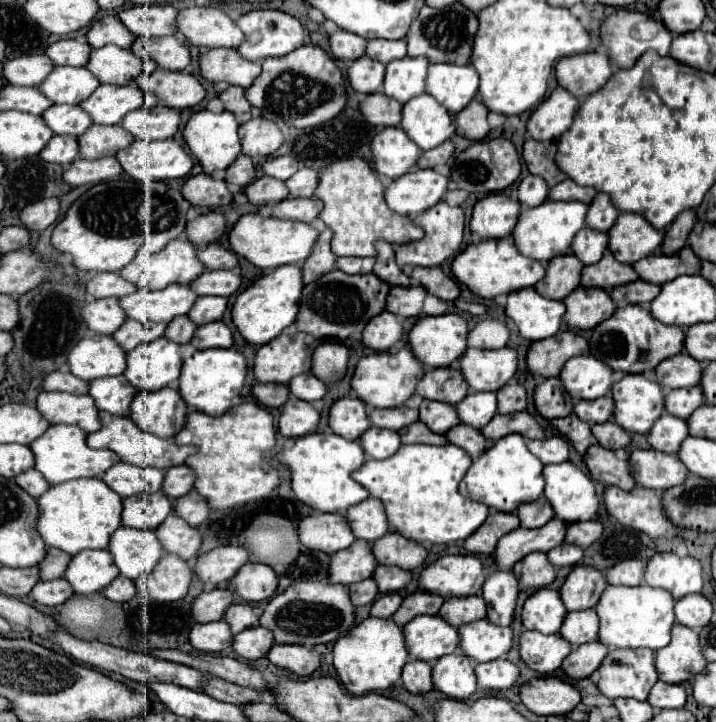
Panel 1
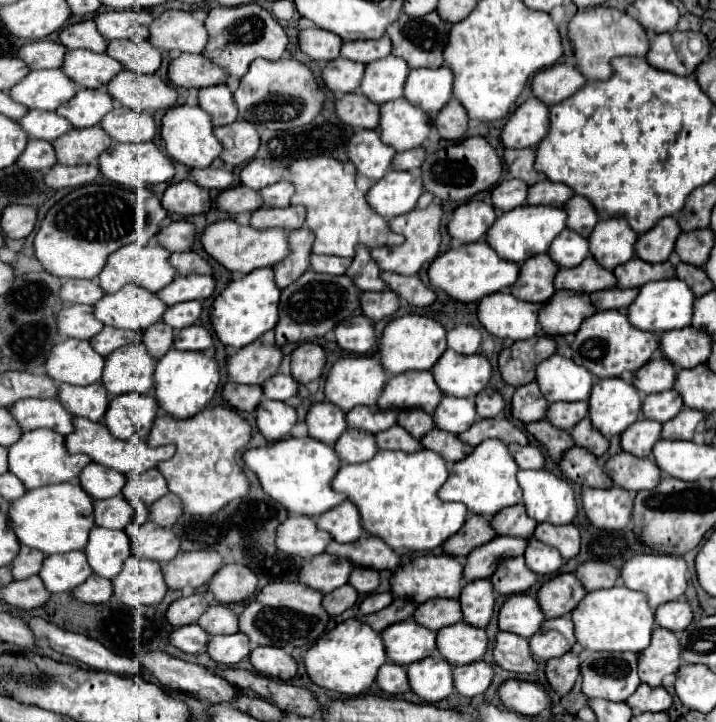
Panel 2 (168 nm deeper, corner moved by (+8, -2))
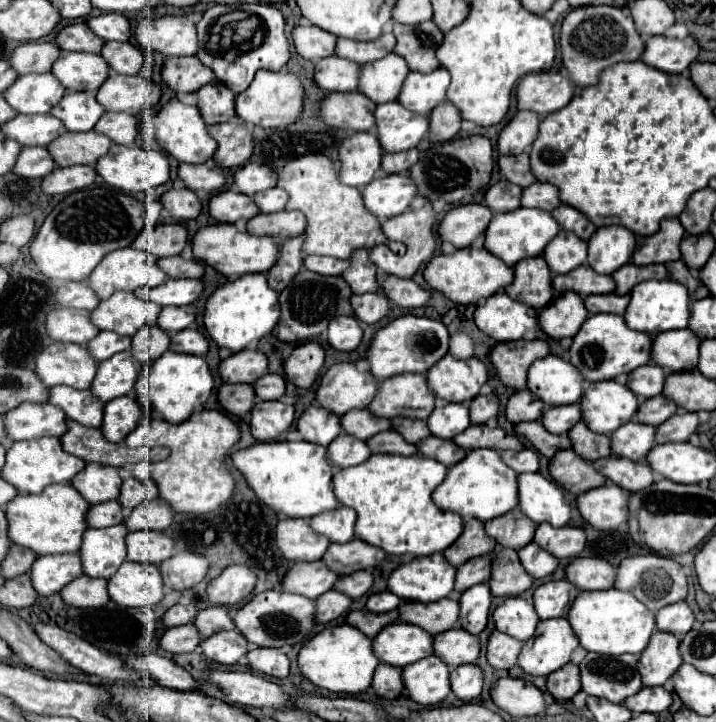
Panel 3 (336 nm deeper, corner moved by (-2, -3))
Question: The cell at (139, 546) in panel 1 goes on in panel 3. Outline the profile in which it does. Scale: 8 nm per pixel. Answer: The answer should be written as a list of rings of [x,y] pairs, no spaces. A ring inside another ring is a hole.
[[[115,525],[107,529],[87,529],[81,545],[83,571],[89,577],[113,577],[115,569],[127,557],[127,527]]]

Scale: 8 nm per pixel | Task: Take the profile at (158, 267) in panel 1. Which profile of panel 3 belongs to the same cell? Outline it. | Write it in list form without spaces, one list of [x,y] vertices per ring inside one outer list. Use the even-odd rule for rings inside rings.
[[[127,247],[127,249],[119,249],[119,251],[111,251],[101,263],[99,269],[95,269],[89,277],[89,285],[91,289],[99,295],[99,299],[107,299],[111,297],[111,293],[123,289],[123,291],[137,291],[139,287],[155,287],[161,285],[163,281],[167,281],[167,275],[163,275],[163,271],[157,265],[157,257],[149,255],[147,251],[135,249],[135,247]]]

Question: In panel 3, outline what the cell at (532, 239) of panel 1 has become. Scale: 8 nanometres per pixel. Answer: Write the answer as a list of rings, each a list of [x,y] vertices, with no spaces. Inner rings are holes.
[[[515,209],[509,213],[497,213],[491,219],[491,225],[485,233],[485,249],[495,253],[499,259],[507,261],[507,265],[515,267],[523,257],[537,257],[549,245],[549,241],[559,233],[559,223],[551,217],[551,213],[543,213],[543,209]]]

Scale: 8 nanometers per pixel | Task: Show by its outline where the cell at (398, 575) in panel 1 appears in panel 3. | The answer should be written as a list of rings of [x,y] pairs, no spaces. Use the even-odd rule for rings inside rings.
[[[369,569],[359,571],[359,573],[353,573],[353,575],[343,575],[335,583],[335,589],[337,591],[341,591],[341,593],[353,597],[353,599],[359,599],[365,593],[369,593],[371,587],[373,587],[373,573]]]

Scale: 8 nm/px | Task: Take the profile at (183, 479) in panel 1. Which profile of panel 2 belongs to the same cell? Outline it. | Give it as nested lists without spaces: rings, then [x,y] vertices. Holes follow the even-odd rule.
[[[157,468],[145,470],[137,476],[137,484],[135,484],[135,476],[131,478],[131,474],[127,474],[127,484],[123,488],[123,496],[131,498],[131,494],[139,496],[143,504],[151,506],[155,500],[159,500],[163,494],[167,494],[167,484],[165,478],[161,476],[161,472]]]

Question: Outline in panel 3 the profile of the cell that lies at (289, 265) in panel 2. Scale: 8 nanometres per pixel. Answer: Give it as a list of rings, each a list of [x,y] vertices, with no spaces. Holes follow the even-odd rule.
[[[303,235],[293,237],[281,245],[279,261],[267,273],[269,285],[275,291],[283,291],[289,285],[289,281],[293,281],[295,273],[299,273],[301,267],[303,267]]]

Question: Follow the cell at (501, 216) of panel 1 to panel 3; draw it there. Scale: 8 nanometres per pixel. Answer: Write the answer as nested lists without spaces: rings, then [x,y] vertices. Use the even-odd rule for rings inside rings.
[[[459,205],[453,207],[439,225],[439,235],[443,241],[453,243],[455,247],[471,247],[473,243],[481,241],[489,223],[491,223],[491,209],[487,205]]]

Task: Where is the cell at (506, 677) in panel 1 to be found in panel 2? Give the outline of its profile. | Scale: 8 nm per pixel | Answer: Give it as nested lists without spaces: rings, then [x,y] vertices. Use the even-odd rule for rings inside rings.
[[[483,660],[453,668],[455,690],[463,696],[469,696],[469,698],[483,694],[489,688],[491,680],[493,680],[493,666]]]

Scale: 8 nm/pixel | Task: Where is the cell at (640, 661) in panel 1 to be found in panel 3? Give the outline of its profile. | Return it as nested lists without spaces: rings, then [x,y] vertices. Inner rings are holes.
[[[587,653],[587,657],[579,665],[583,691],[587,695],[609,699],[613,703],[623,703],[643,687],[637,661],[639,657],[631,653]]]

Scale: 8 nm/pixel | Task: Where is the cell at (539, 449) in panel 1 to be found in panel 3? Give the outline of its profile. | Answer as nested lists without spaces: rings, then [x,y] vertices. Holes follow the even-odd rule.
[[[523,449],[523,451],[501,451],[503,461],[515,469],[517,473],[527,473],[527,471],[539,471],[539,455],[533,449]]]

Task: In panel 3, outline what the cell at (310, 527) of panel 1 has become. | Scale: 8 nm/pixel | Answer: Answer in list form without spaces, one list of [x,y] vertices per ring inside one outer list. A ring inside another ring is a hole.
[[[281,519],[275,539],[289,561],[317,561],[331,545],[327,537],[311,529],[307,519]]]

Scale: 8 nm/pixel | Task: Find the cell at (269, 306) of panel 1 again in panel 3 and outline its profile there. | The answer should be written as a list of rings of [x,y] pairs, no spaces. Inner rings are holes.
[[[253,273],[217,287],[217,291],[207,299],[203,323],[207,333],[219,347],[227,347],[237,353],[251,341],[269,335],[277,325],[279,315],[279,293],[269,287],[267,273]]]

